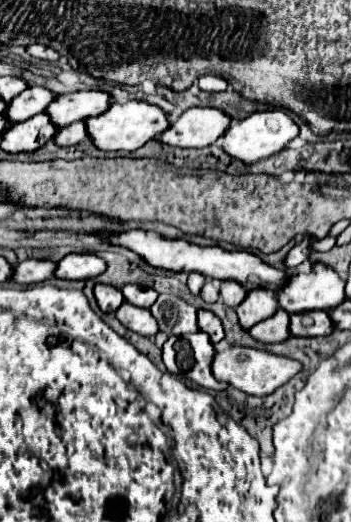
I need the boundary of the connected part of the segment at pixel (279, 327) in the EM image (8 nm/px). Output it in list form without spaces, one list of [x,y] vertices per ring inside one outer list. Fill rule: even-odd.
[[[277,309],[275,315],[251,327],[251,337],[259,343],[283,343],[287,337],[291,337],[289,313],[283,309]]]

